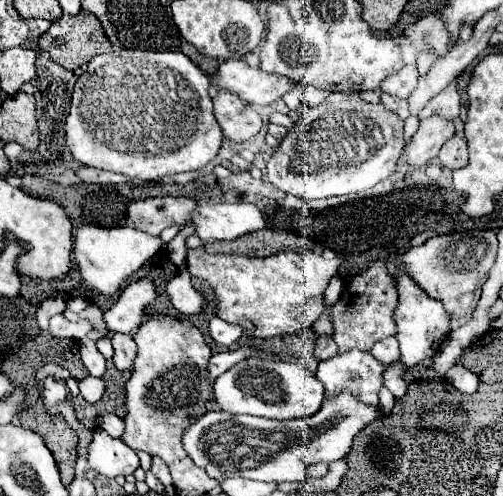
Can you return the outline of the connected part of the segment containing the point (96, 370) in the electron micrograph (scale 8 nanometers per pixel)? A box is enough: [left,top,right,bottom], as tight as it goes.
[80,339,106,377]

